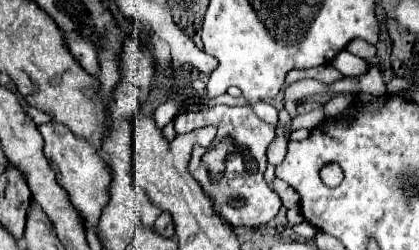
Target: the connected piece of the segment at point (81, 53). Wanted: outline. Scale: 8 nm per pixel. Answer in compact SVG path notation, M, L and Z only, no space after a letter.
M78 31L64 35L64 41L66 41L66 47L70 49L70 53L74 55L74 59L78 63L82 63L86 73L90 73L92 77L98 77L98 51L96 51L94 43L86 41L86 37L82 37Z

